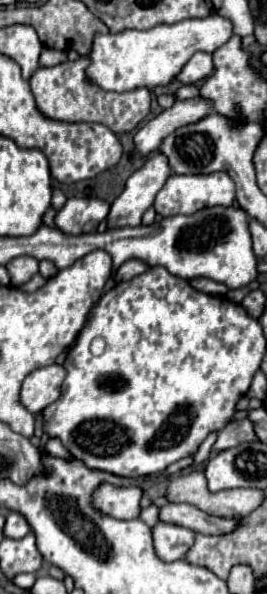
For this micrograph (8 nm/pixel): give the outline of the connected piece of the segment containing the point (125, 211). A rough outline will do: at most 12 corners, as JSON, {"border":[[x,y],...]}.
{"border":[[152,153],[112,203],[108,229],[136,227],[170,177]]}

